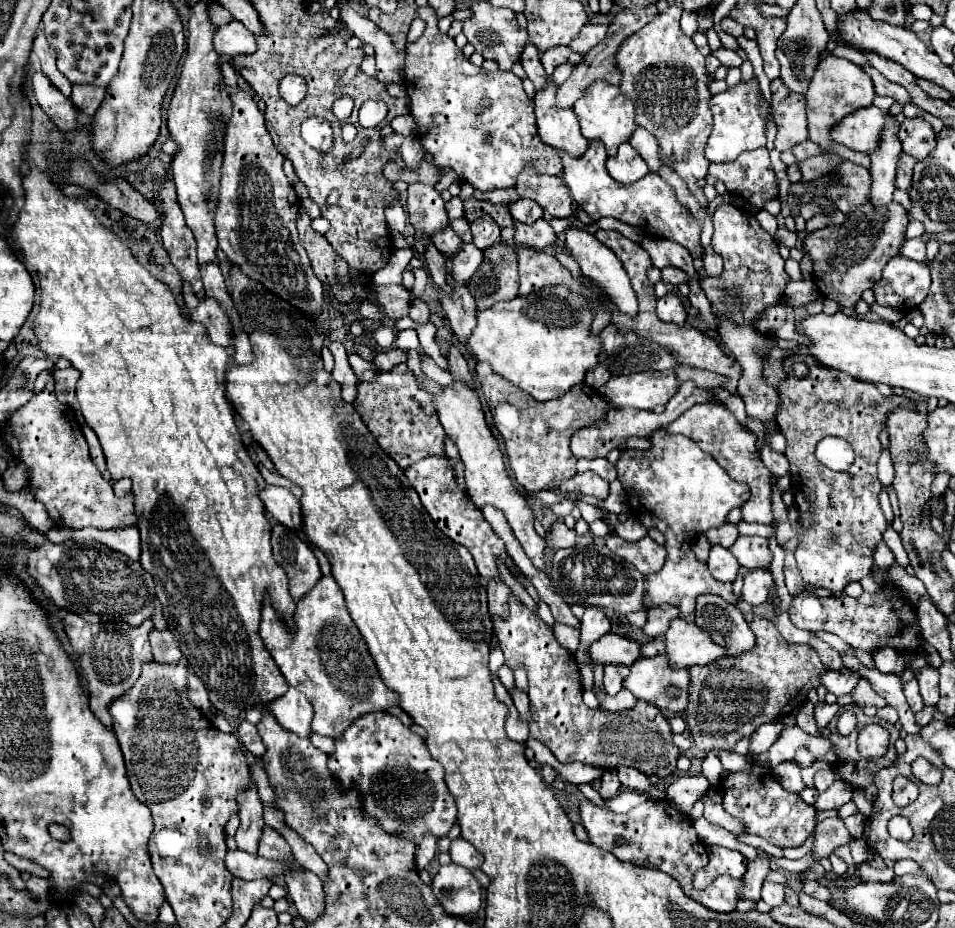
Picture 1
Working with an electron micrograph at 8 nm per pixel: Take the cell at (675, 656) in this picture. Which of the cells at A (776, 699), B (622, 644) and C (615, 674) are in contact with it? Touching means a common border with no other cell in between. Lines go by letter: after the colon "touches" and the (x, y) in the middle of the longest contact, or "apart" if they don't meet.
A: touches (705, 664)
B: apart
C: apart

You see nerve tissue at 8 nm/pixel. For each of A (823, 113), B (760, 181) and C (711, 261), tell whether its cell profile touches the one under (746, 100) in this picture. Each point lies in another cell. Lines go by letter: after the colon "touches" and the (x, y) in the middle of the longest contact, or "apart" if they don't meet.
A: apart
B: touches (737, 155)
C: apart

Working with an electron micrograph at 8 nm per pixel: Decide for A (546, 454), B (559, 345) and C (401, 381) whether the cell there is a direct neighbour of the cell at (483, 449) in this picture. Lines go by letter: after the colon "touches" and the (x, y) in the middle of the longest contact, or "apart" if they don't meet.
A: touches (506, 463)
B: apart
C: touches (436, 415)

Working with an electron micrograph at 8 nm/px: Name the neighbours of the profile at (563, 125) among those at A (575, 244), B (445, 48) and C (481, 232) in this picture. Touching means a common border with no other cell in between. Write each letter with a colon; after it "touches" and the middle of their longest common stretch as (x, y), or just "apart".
A: apart
B: touches (537, 129)
C: apart

